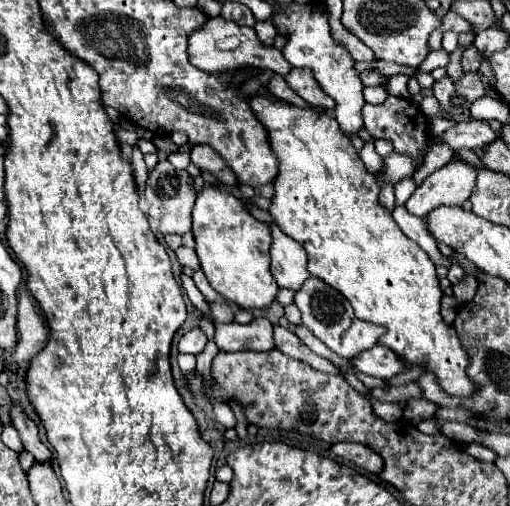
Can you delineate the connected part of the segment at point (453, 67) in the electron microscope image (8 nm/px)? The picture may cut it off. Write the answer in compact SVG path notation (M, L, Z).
M458 45L457 48L453 52L451 52L450 61L446 66L447 74L457 79L460 79L463 73L460 64L460 59L463 52L464 49L460 45Z

